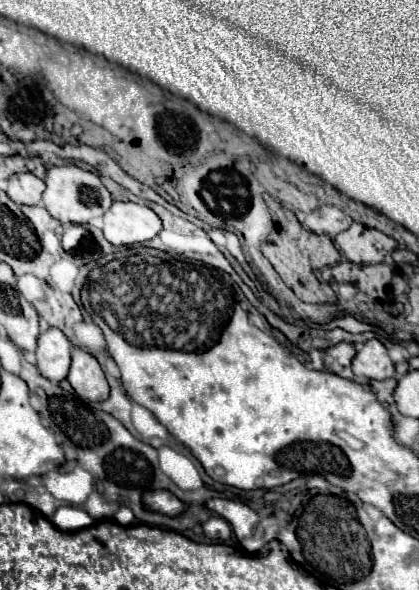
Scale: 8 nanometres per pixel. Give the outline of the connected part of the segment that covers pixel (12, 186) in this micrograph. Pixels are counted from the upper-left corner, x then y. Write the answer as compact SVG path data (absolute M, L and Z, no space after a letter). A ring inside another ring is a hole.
M15 173L7 179L5 193L11 201L23 203L23 205L39 205L41 195L45 189L45 181L35 177L33 173Z

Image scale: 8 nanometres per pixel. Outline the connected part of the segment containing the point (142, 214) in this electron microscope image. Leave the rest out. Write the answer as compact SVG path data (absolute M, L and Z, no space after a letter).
M113 203L103 215L105 239L113 245L133 245L153 239L161 231L161 219L139 203Z

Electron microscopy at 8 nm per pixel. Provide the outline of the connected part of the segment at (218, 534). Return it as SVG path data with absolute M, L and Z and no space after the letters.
M215 515L207 523L203 523L203 533L213 541L227 541L231 537L231 527L223 517Z

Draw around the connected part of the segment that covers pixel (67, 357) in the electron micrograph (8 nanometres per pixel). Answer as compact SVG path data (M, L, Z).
M49 327L37 337L37 369L43 377L59 383L71 365L71 341L61 329Z

